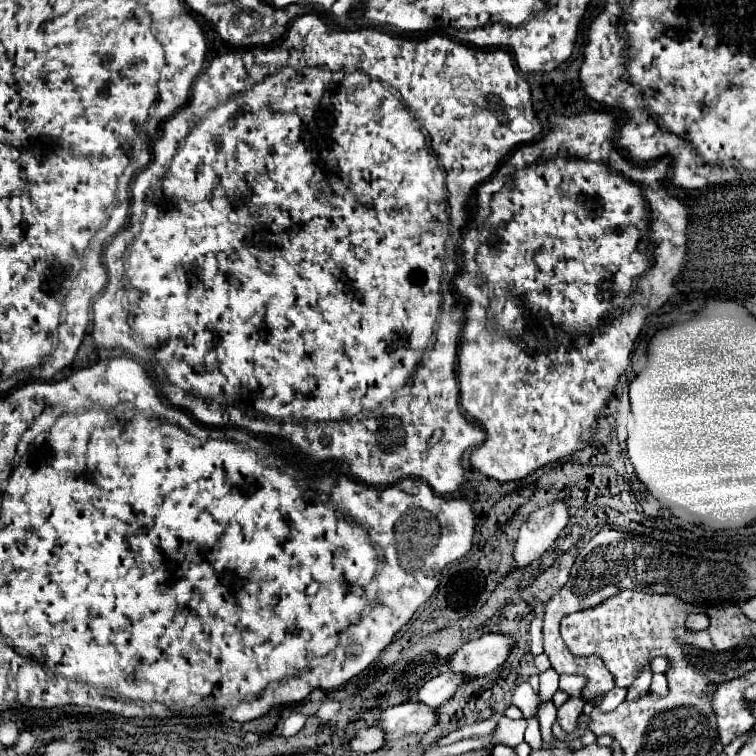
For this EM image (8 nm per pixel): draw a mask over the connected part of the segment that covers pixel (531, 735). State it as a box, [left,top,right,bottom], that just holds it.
[525,719,543,749]

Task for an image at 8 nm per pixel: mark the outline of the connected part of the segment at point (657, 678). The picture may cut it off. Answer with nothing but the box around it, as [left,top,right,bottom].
[649,673,667,695]

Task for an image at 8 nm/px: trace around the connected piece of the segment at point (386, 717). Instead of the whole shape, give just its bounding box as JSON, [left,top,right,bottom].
[377,701,439,733]

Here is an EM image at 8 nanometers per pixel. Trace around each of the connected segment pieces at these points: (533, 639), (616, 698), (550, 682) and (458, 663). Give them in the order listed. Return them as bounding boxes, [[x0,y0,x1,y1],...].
[[529,619,543,655],[585,687,627,711],[539,669,559,699],[449,633,515,677]]

